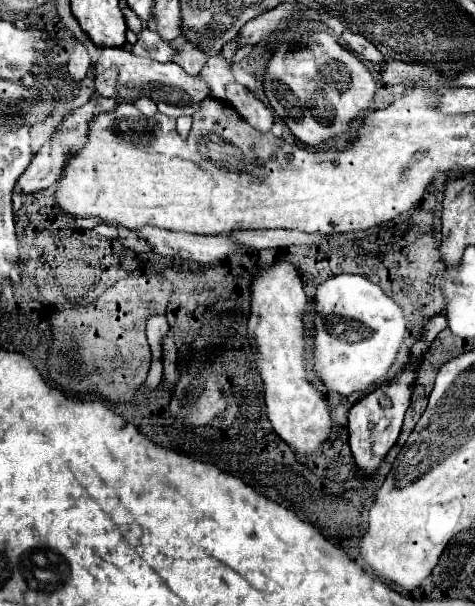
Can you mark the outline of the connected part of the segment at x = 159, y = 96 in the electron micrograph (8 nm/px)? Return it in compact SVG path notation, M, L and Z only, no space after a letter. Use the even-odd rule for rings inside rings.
M123 47L101 49L101 57L95 63L93 71L93 95L121 101L137 101L139 97L151 97L159 111L169 117L193 115L199 101L209 97L209 87L201 81L201 77L187 75L177 63L159 63L147 57L139 57Z

